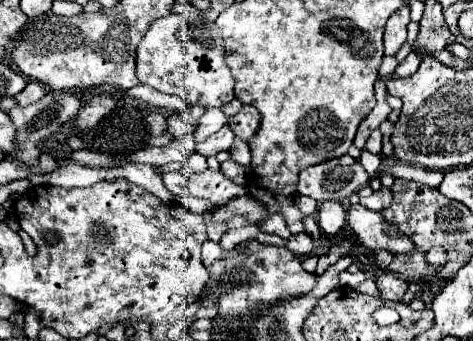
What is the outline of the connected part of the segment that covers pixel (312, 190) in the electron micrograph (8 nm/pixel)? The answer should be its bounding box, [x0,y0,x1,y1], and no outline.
[298,154,370,202]

